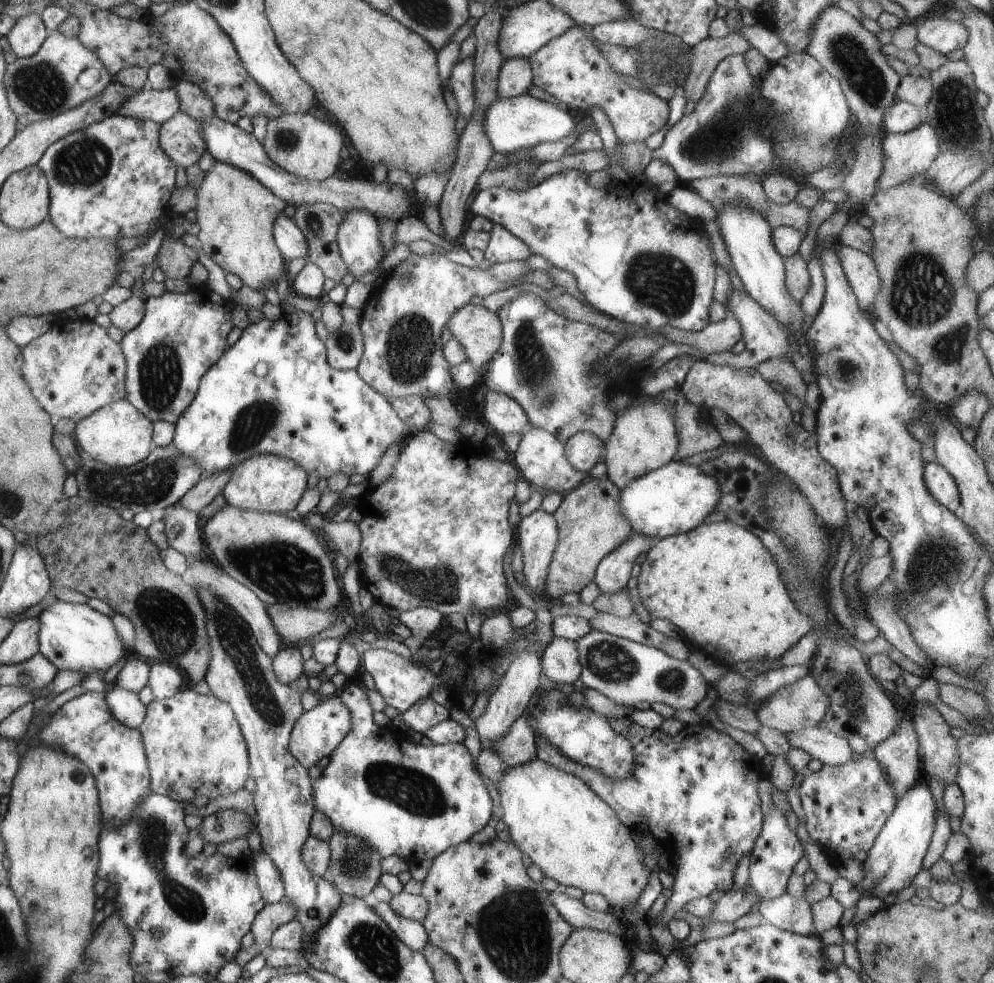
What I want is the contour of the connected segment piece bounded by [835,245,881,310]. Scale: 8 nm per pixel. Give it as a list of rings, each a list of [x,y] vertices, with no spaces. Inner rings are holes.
[[[838,245],[835,251],[859,305],[868,310],[881,291],[881,278],[874,259],[852,247]]]

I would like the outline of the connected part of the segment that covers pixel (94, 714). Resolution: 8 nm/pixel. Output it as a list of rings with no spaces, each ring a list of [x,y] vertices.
[[[87,691],[73,698],[51,716],[51,721],[39,732],[42,745],[72,753],[82,759],[93,772],[99,792],[101,812],[104,816],[104,826],[123,825],[130,815],[135,813],[137,806],[152,793],[152,777],[148,772],[148,756],[145,753],[145,743],[138,729],[123,725],[109,709],[104,691]]]

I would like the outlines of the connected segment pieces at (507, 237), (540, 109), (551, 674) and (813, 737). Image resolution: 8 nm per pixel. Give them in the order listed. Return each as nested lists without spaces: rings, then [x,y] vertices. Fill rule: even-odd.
[[[494,225],[489,233],[491,239],[483,252],[486,260],[491,263],[522,261],[534,255],[532,249],[523,240],[503,226]]]
[[[529,94],[515,97],[498,97],[483,112],[483,127],[496,153],[508,154],[518,149],[532,149],[541,142],[554,142],[576,130],[583,120],[574,120],[569,112],[556,105],[541,101]]]
[[[554,637],[541,654],[542,670],[556,684],[574,684],[581,675],[576,641]]]
[[[818,726],[788,733],[787,737],[794,748],[805,750],[811,758],[820,760],[824,765],[845,765],[855,757],[845,738]]]

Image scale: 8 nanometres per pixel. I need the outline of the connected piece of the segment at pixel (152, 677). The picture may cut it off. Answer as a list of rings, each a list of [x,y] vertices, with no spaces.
[[[158,663],[151,666],[147,685],[150,686],[153,698],[156,701],[173,697],[180,691],[184,684],[182,674],[176,667],[166,666],[166,663]]]

